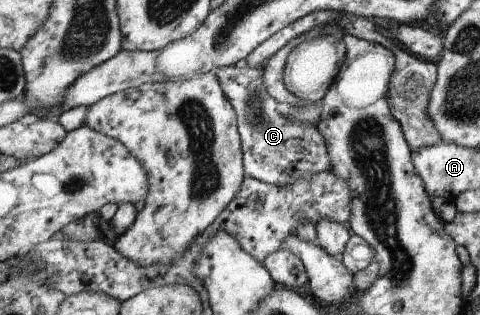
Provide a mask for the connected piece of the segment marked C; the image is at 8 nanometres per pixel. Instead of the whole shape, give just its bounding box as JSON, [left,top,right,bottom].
[220,62,332,186]

